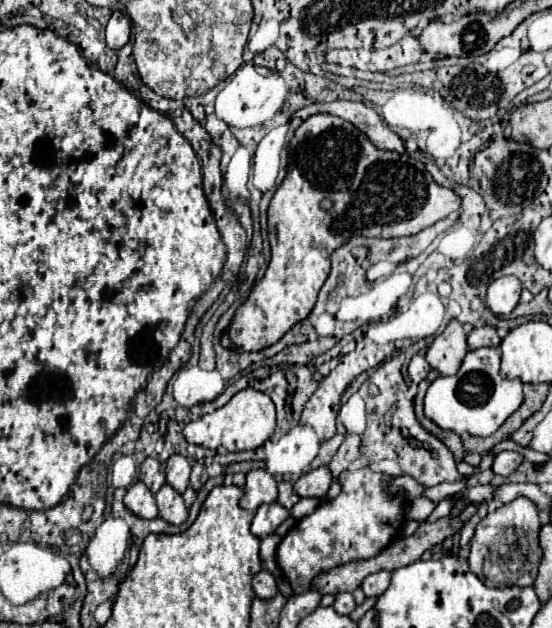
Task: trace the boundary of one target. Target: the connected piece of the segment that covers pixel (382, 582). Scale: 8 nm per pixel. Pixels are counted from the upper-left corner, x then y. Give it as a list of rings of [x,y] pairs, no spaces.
[[[379,571],[379,573],[373,573],[373,575],[365,577],[365,581],[361,583],[361,589],[363,589],[365,597],[379,597],[389,587],[389,581],[391,581],[391,573],[389,571]]]

